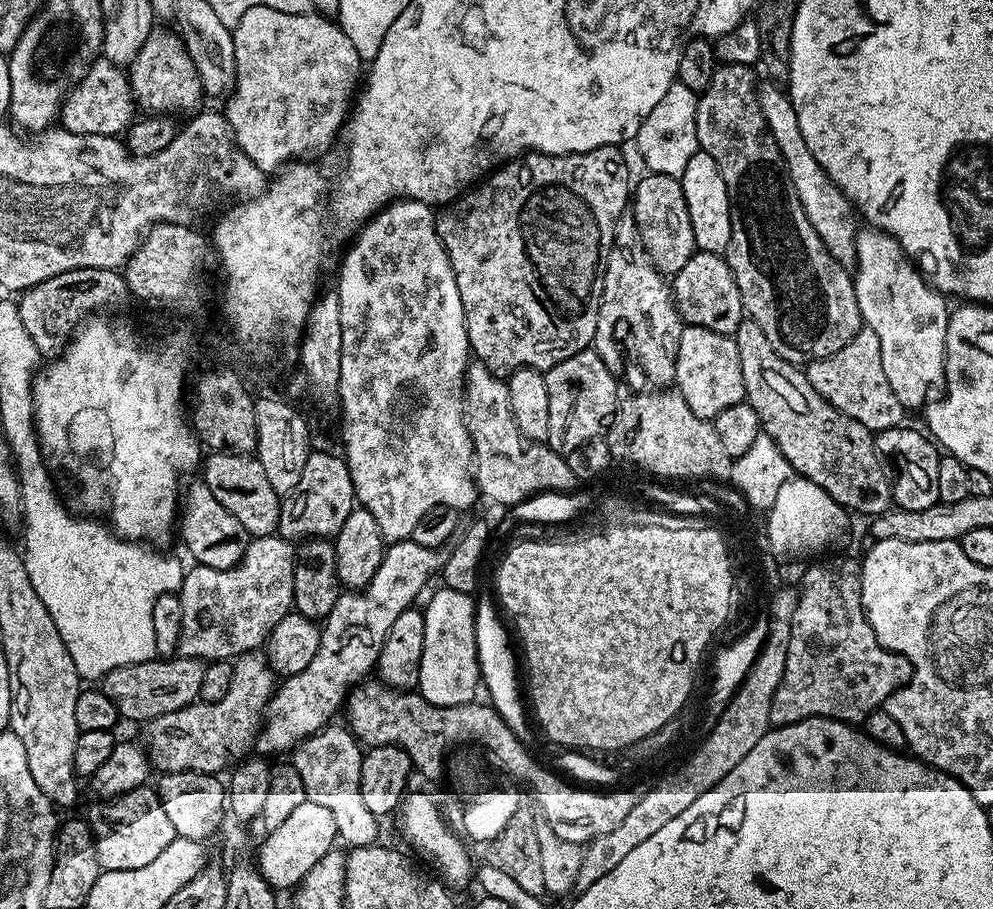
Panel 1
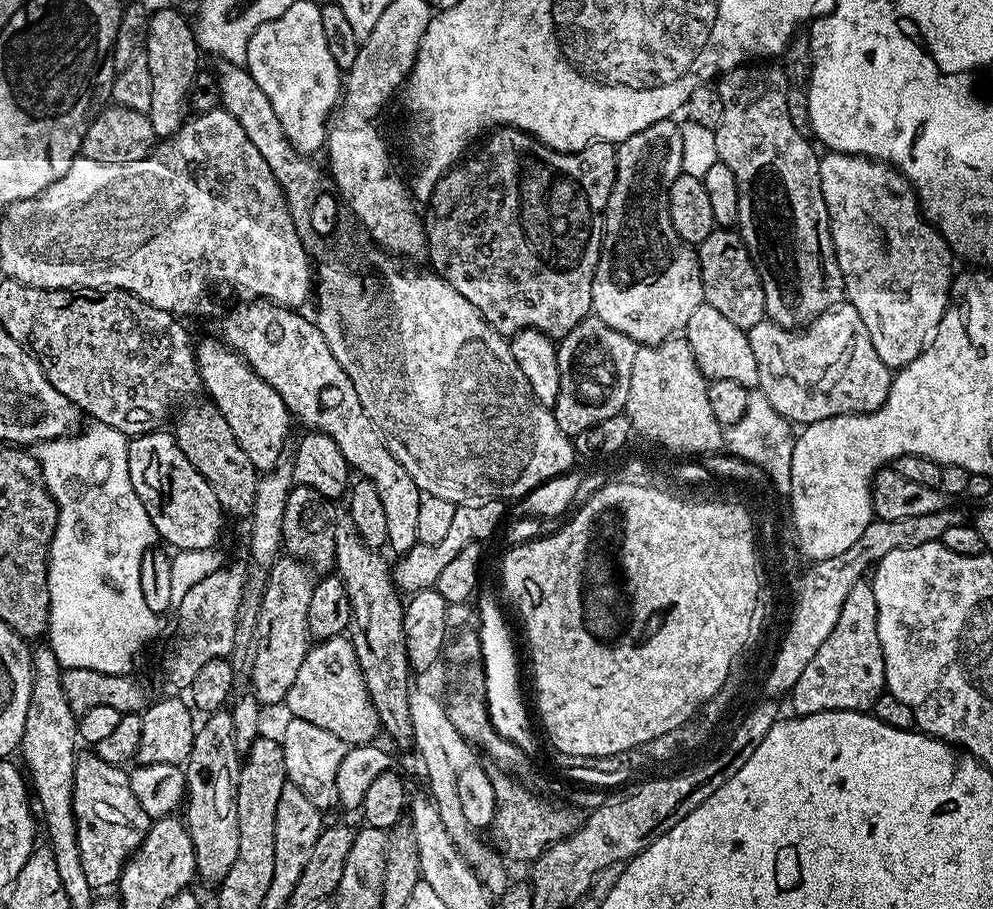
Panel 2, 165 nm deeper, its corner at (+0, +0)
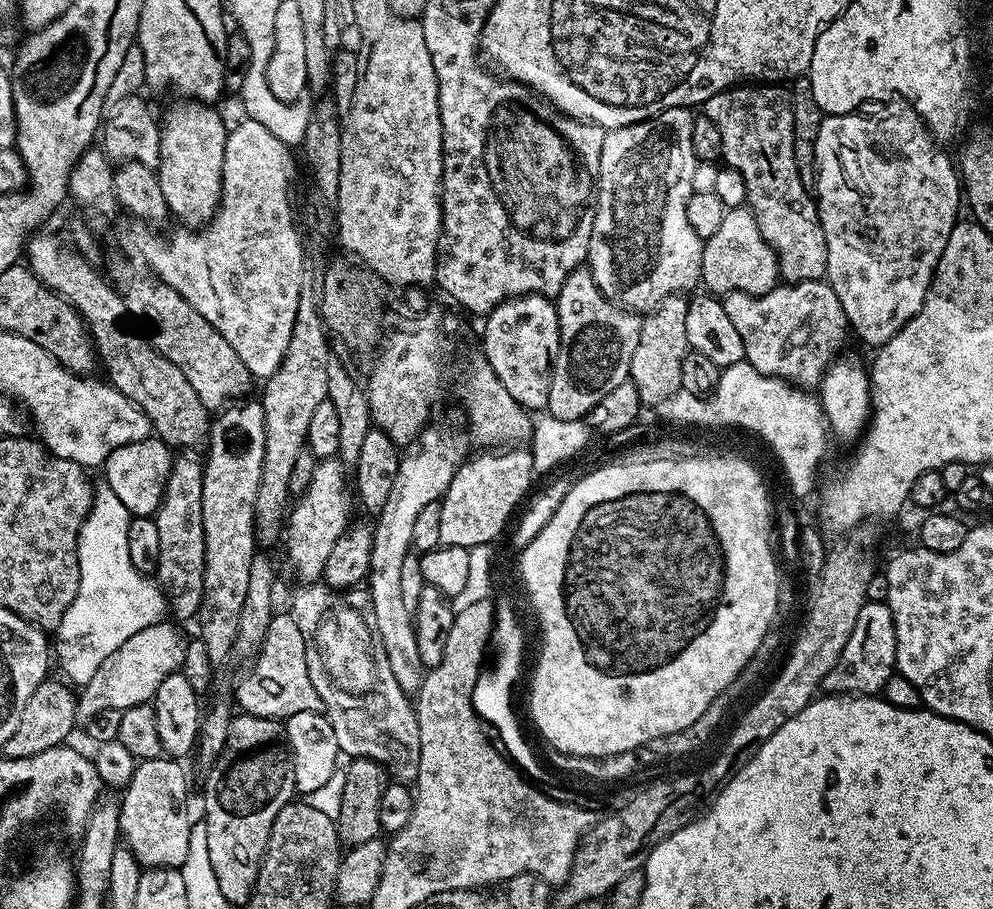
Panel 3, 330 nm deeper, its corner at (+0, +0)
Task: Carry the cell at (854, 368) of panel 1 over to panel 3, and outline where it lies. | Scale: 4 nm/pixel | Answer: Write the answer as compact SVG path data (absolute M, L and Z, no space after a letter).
M807 280L797 284L784 282L765 296L729 292L723 297L722 303L730 322L734 322L734 327L742 338L746 363L754 366L754 370L762 374L795 382L805 390L819 389L824 371L841 355L840 347L843 346L844 339L850 336L846 310L842 310L842 302L838 302L838 294L834 294L834 290L824 280Z

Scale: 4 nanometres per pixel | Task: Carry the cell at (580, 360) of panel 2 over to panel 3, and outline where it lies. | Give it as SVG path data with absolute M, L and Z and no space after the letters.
M581 266L569 274L562 282L562 290L554 297L558 322L560 323L560 345L556 359L552 361L552 381L547 415L559 420L584 420L610 390L630 379L630 358L634 358L634 349L638 347L641 317L637 313L620 307L613 300L607 300L598 290L591 272Z

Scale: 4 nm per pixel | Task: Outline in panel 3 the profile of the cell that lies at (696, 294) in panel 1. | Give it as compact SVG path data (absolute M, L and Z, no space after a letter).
M741 206L725 211L722 226L704 241L700 279L703 287L708 287L705 289L712 294L745 292L751 296L765 296L778 287L780 267L776 252L762 238L762 230L758 230L751 208Z

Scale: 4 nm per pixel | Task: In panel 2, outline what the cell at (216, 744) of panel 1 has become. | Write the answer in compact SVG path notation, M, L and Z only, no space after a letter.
M287 554L276 559L267 573L254 631L256 657L252 660L250 686L261 705L283 705L287 701L290 686L294 686L294 678L298 678L298 669L310 647L308 607L313 583L314 576L308 565Z

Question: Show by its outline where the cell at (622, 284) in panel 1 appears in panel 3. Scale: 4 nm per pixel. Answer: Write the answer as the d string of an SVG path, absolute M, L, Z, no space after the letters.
M667 108L649 120L614 128L604 134L596 213L586 267L605 298L630 312L647 314L666 297L687 293L687 288L701 283L704 241L694 234L686 218L686 202L693 194L694 170L698 163L691 146L693 117L689 109Z

